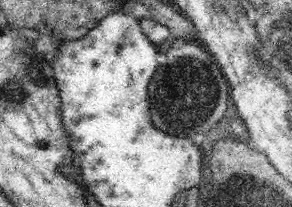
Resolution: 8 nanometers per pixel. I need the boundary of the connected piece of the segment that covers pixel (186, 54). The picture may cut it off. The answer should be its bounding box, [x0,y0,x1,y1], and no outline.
[148,42,231,137]

